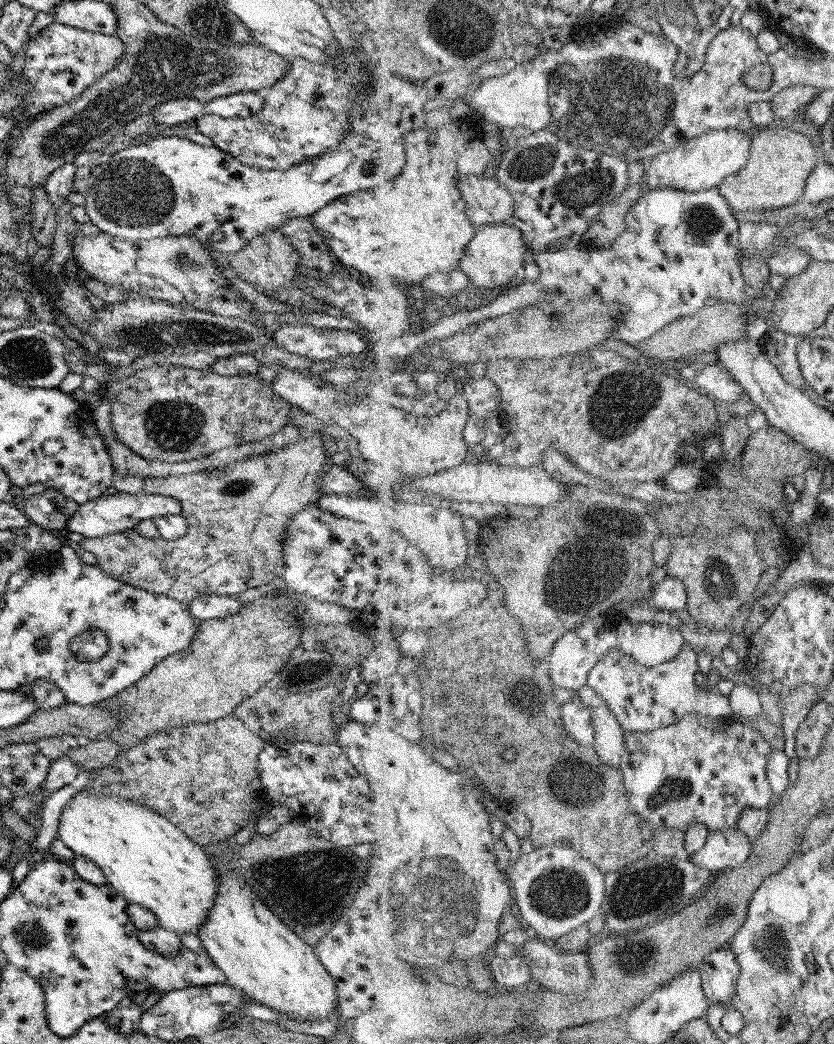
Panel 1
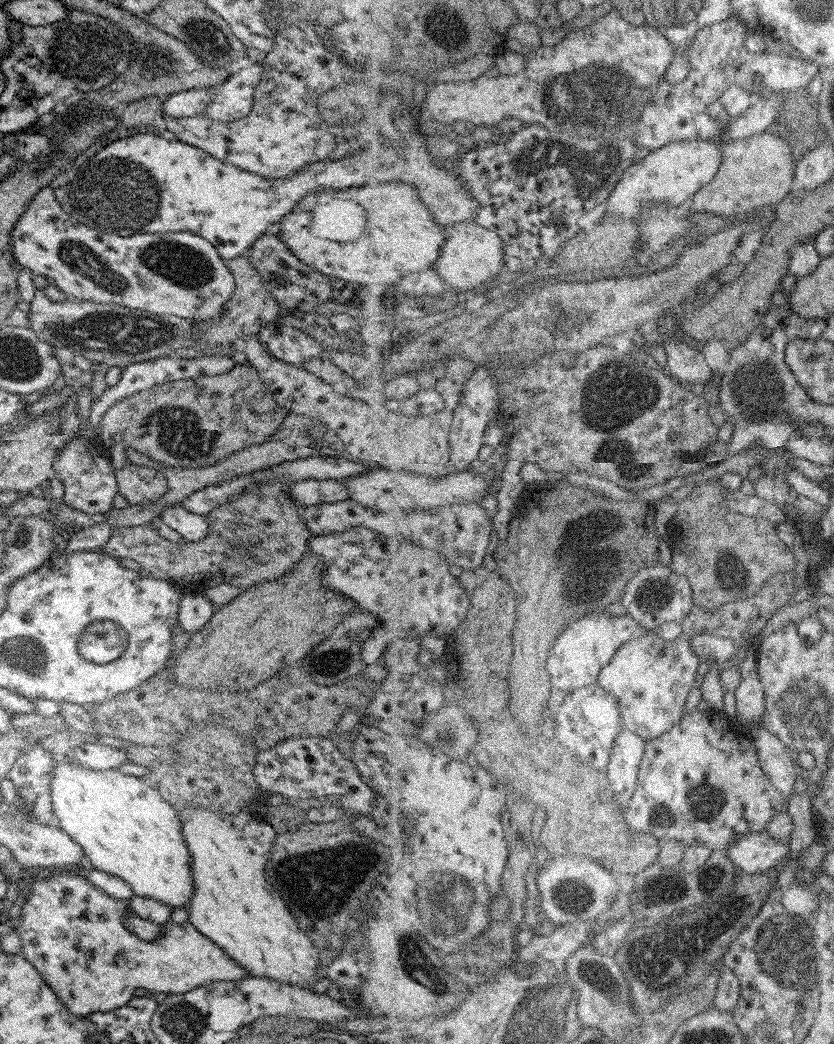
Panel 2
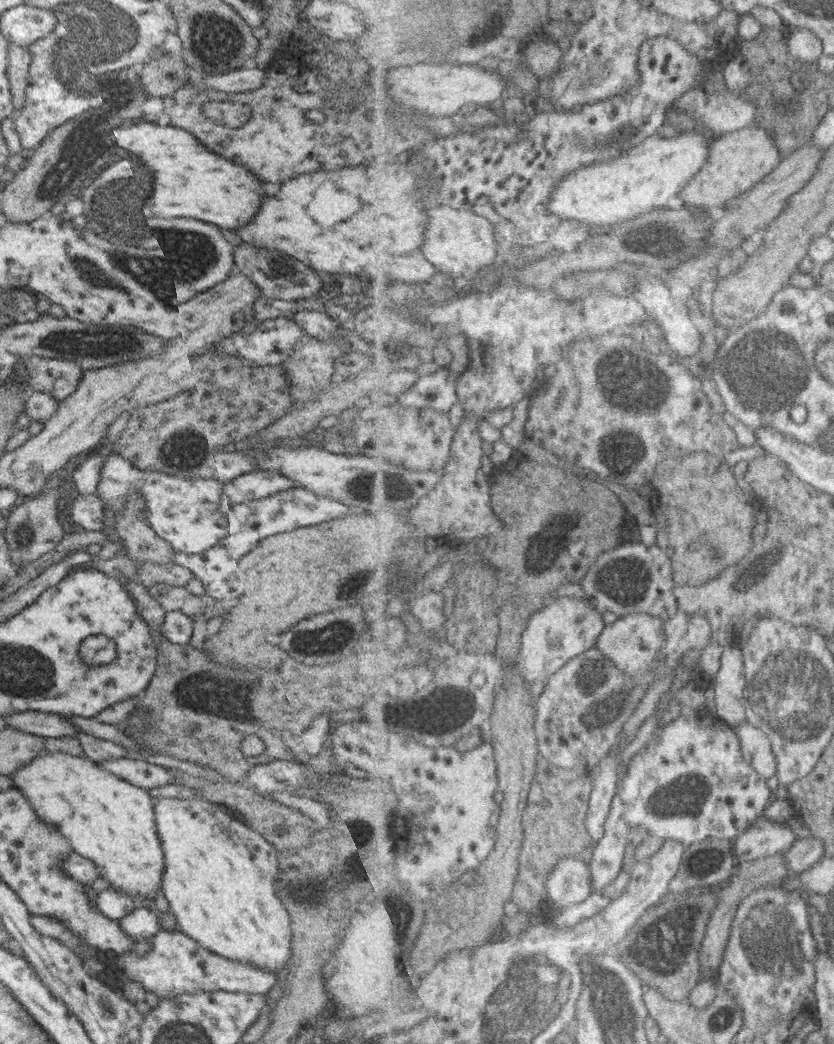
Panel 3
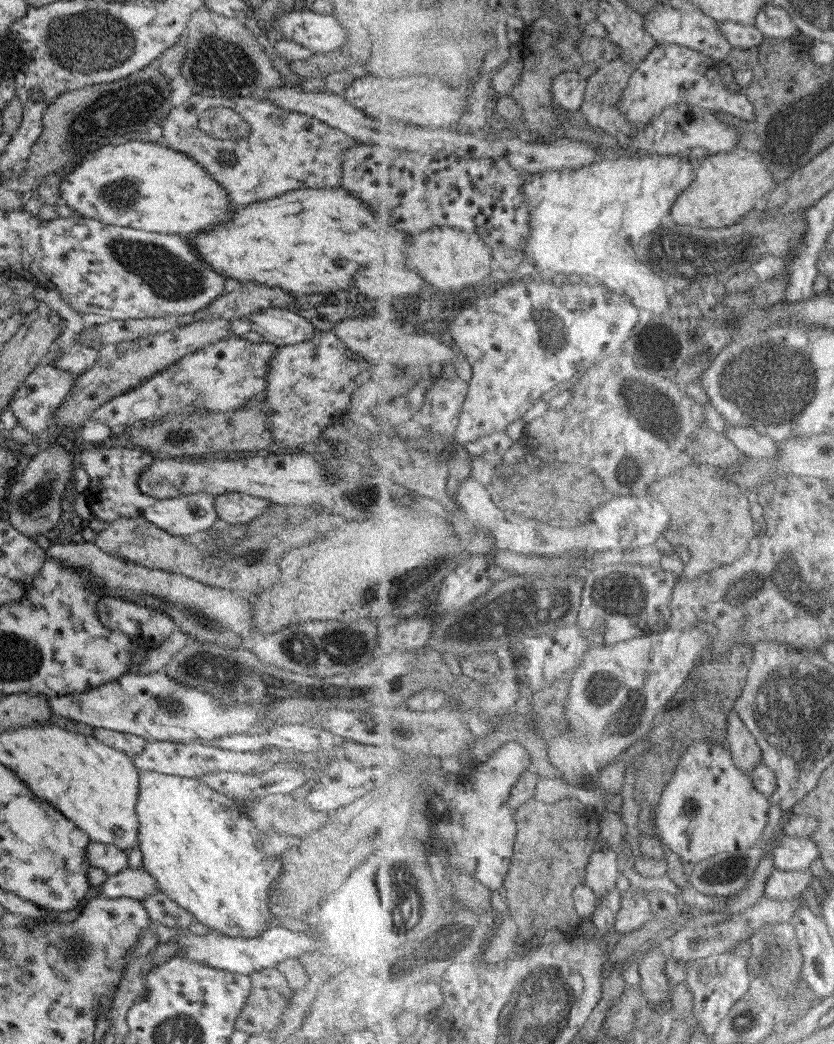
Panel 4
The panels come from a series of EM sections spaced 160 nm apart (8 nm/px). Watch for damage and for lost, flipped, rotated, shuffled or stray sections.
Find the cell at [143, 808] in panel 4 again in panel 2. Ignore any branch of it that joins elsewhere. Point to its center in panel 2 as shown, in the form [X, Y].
[232, 904]

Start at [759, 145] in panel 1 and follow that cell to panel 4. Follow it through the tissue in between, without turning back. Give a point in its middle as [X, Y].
[727, 186]

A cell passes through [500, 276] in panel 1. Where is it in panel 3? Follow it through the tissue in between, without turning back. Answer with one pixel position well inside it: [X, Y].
[458, 240]

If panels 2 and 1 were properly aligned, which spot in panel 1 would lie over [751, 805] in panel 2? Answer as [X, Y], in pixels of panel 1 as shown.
[740, 805]

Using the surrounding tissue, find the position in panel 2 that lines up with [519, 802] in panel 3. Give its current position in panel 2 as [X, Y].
[535, 817]

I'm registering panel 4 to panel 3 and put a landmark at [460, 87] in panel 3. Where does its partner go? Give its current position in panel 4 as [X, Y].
[465, 102]

